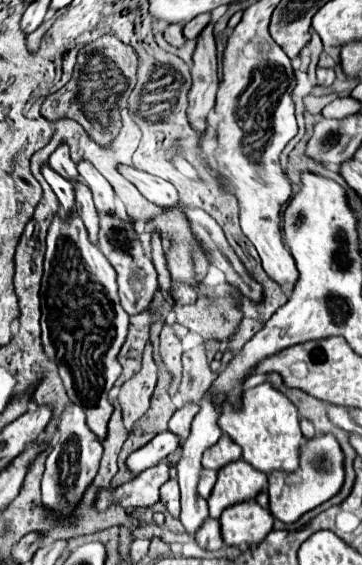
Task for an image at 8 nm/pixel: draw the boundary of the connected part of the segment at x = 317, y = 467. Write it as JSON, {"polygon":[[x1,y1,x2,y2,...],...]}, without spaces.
{"polygon":[[322,435,304,441,300,447,300,467,296,471,292,473,280,471,268,475,270,513,284,523,294,523,306,511,334,497,342,487,342,483,344,483,344,469,342,469,342,451,338,441,332,435]]}

